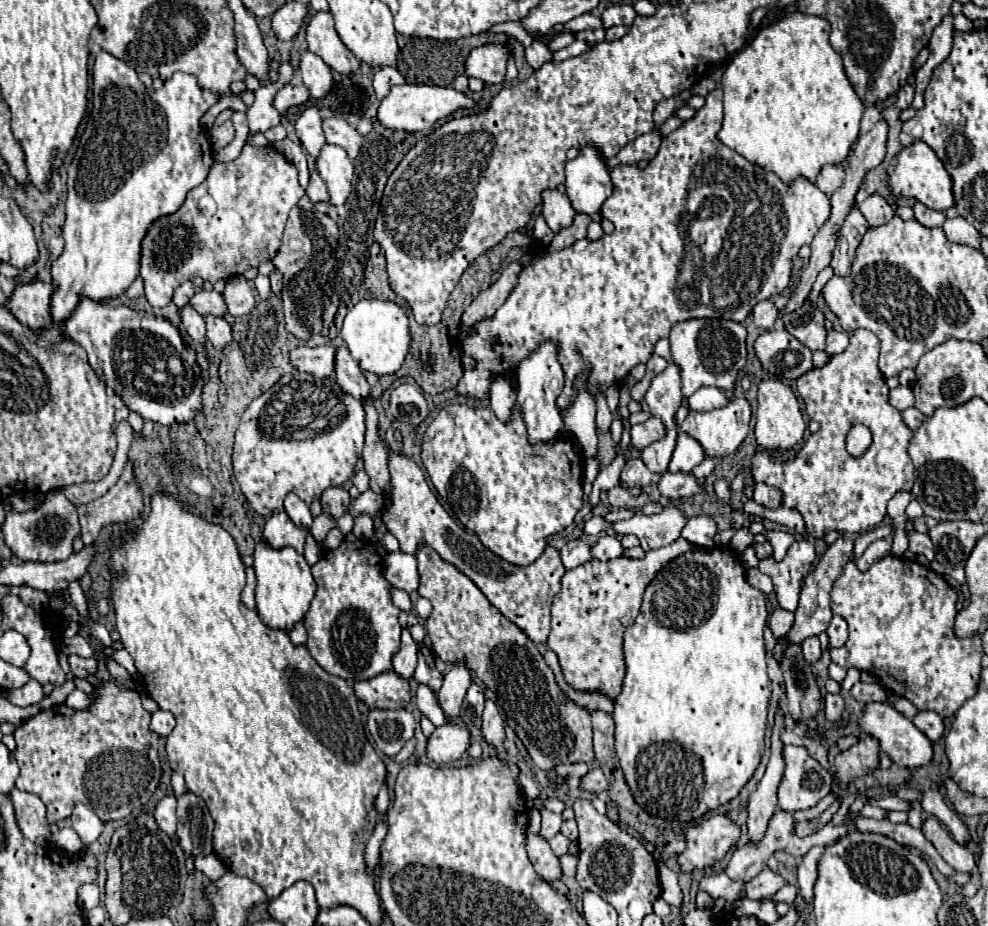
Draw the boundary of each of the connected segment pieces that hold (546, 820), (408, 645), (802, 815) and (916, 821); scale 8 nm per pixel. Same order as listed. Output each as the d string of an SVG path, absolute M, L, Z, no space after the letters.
M541 808L539 810L541 812L541 818L543 818L543 824L541 824L541 836L547 840L547 838L553 838L557 832L559 832L559 828L561 828L561 816L557 816L555 812L551 812L551 810L547 810L547 808Z
M403 628L403 632L401 632L401 650L397 652L397 656L393 656L393 670L399 676L411 678L415 668L417 668L417 654L419 654L417 642L411 638L409 628Z
M831 794L831 796L827 796L825 800L821 800L815 808L809 808L809 810L803 810L803 812L795 812L793 814L793 818L795 818L795 822L797 820L811 820L811 818L815 818L815 816L819 816L825 808L829 808L829 804L833 802L833 798L835 798L835 794Z
M917 800L913 802L913 810L911 810L911 812L907 812L907 816L909 816L909 820L907 820L907 822L909 822L913 828L921 828L925 812L921 812L921 806L919 806L919 802L917 802Z

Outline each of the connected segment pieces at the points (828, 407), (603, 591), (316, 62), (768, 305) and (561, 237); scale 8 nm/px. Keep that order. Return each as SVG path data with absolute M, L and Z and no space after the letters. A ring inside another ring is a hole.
M855 330L851 334L851 344L843 354L837 354L829 358L829 362L823 368L813 368L811 372L797 378L797 392L801 394L805 402L805 410L811 420L817 420L821 424L817 434L811 434L809 440L803 442L801 450L791 460L779 460L765 452L757 452L751 458L749 472L753 480L765 482L777 490L781 490L781 506L799 510L805 518L807 530L811 536L821 538L829 530L841 530L841 532L867 532L869 528L875 528L885 518L885 506L897 492L911 492L915 470L913 462L907 456L907 444L913 432L903 424L901 412L895 410L887 402L889 386L885 384L885 378L877 366L879 360L879 340L869 330ZM853 424L865 424L873 432L873 444L865 452L863 458L851 458L845 450L845 436Z
M685 538L673 544L649 550L645 558L617 558L609 562L591 560L573 570L567 570L561 580L561 594L553 600L553 620L547 648L559 656L565 680L579 690L599 690L611 698L621 690L625 676L623 664L623 632L639 614L643 592L653 576L681 552L693 550Z
M303 52L299 62L299 74L305 82L305 86L311 92L311 98L319 100L325 98L333 90L333 76L331 68L313 52Z
M763 300L753 308L753 322L761 330L773 330L777 322L777 308L771 300Z
M577 214L571 226L567 226L559 234L555 234L555 238L549 244L549 250L553 252L557 248L567 248L567 246L575 244L577 240L585 238L589 222L599 222L599 220L601 220L601 214Z

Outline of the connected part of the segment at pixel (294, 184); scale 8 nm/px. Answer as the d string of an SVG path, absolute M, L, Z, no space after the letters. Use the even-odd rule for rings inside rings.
M245 144L239 158L235 158L233 162L215 162L207 180L187 194L185 204L173 216L157 220L157 224L153 224L153 228L149 228L145 236L145 244L141 250L141 278L145 280L147 302L153 308L167 306L173 298L175 288L179 288L185 280L201 276L203 280L215 284L217 280L227 280L229 276L243 274L247 268L257 268L263 260L271 260L281 244L289 210L301 200L303 194L305 192L297 180L297 168L287 162L285 156L281 156L273 146L257 148ZM207 194L215 202L215 210L211 216L205 214L199 206L201 198Z

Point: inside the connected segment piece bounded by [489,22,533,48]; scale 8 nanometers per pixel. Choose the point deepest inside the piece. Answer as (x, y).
(513, 29)

